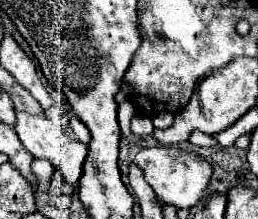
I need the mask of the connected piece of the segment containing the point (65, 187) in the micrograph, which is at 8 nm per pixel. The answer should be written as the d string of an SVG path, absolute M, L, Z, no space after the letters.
M55 170L51 176L51 182L49 182L49 194L51 196L61 196L61 194L73 196L73 192L75 192L75 188L69 182L63 182L63 174L59 174L59 170Z

